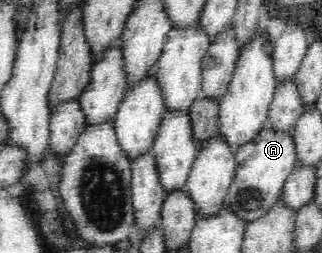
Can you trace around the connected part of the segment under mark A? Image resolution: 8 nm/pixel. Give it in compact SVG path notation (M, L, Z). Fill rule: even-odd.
M263 124L252 139L245 141L245 144L241 144L237 148L234 156L237 168L235 168L235 176L228 190L226 202L246 222L263 216L282 195L287 176L298 164L298 153L293 134L293 128L275 129L271 125Z

